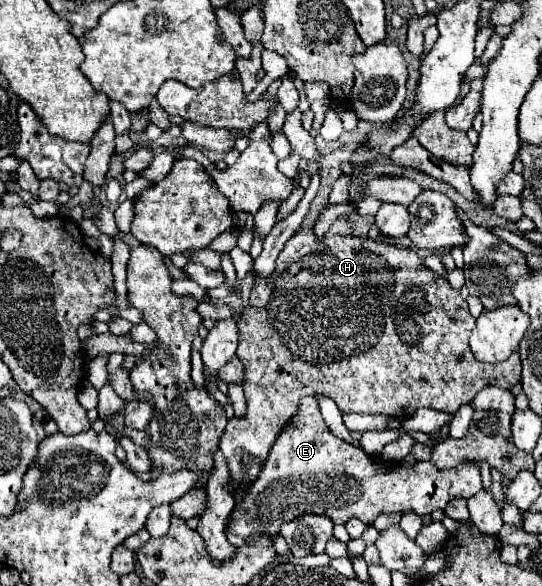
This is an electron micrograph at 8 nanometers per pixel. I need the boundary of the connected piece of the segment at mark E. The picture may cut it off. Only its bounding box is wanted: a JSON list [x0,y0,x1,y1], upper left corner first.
[228,396,482,538]

